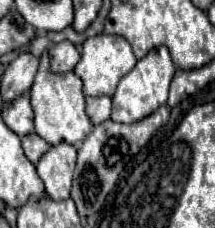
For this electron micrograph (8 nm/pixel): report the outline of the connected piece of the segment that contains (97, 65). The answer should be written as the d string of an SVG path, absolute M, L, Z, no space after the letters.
M98 34L82 44L82 58L76 64L74 74L84 82L86 96L112 96L120 78L126 76L136 66L136 62L138 60L132 52L132 46L122 36Z

